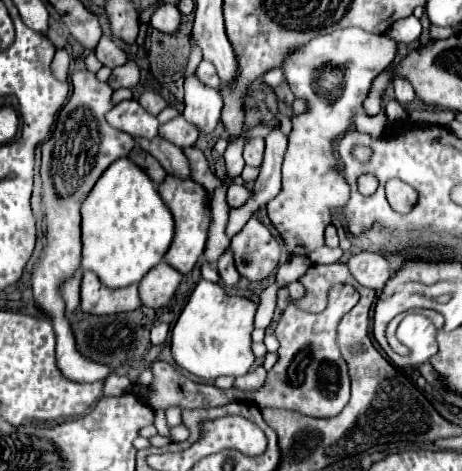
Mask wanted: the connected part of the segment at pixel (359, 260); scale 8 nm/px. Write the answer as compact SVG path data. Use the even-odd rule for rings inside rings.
M360 251L360 253L352 255L352 257L348 257L346 267L348 267L350 275L360 285L376 289L376 291L380 291L386 285L386 281L392 277L390 263L378 253Z

